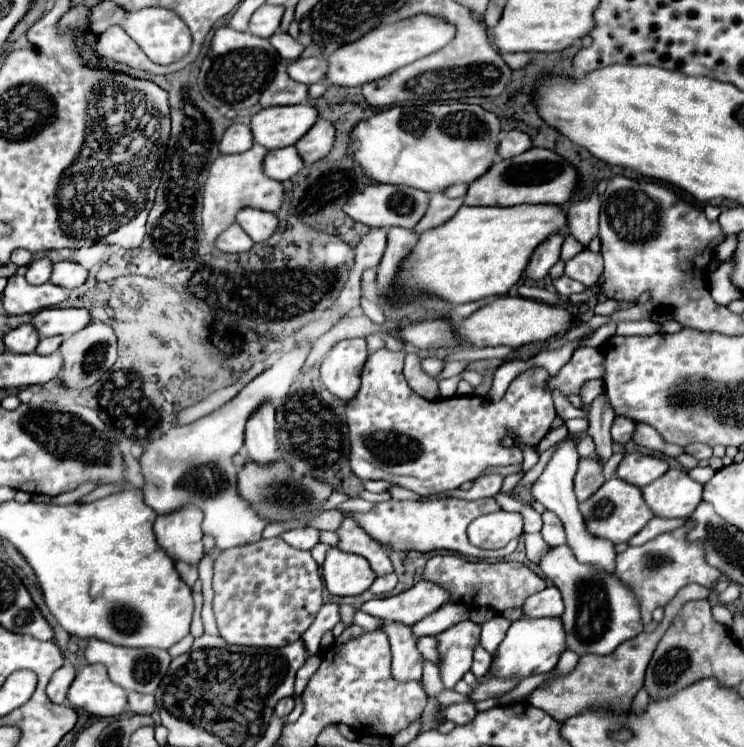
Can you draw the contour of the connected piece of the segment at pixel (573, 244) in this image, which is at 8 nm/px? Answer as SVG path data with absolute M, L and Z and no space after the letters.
M567 235L565 243L563 243L563 249L561 249L561 259L563 259L563 261L569 261L569 259L575 257L581 249L583 249L583 245L579 245L579 241L575 241L575 237Z

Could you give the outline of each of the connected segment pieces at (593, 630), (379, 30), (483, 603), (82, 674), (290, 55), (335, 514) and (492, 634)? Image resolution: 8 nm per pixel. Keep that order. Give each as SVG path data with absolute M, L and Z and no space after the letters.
M567 545L549 549L539 567L563 595L565 611L561 615L561 621L567 633L569 651L577 653L579 657L609 655L617 645L643 631L637 599L633 593L615 575L597 573L595 567L579 563Z
M417 15L405 21L395 21L389 25L381 25L371 29L371 33L365 33L365 37L359 37L359 41L353 41L351 45L341 45L327 57L327 85L341 85L341 87L357 87L365 85L369 81L377 81L381 77L391 75L393 71L445 47L455 35L455 27L435 19Z
M451 553L431 557L425 565L423 579L443 585L445 589L449 589L451 597L467 603L467 607L491 607L495 609L495 613L503 613L509 607L521 607L529 595L547 587L545 581L523 563L467 561L465 557Z
M85 665L71 683L67 701L95 717L119 717L127 709L127 693L109 679L105 665Z
M277 31L269 41L277 49L277 53L289 61L295 61L305 49L299 39L293 39L289 33L283 33L283 31Z
M331 509L331 511L321 511L321 517L311 519L309 525L315 527L315 529L321 529L321 531L337 531L341 527L343 519L345 519L343 513Z
M495 617L487 623L483 623L483 649L493 653L499 647L499 643L505 639L509 625L511 623L505 617Z

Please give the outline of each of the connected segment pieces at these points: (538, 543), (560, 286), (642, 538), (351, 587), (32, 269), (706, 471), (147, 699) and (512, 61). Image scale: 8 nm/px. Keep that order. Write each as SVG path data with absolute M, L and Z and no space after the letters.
M541 533L525 535L525 545L527 545L527 559L533 561L533 563L539 563L539 557L543 555L543 549L547 549L545 541L541 539Z
M561 275L561 277L553 279L553 281L555 281L555 289L557 289L557 293L563 295L563 297L569 297L569 295L573 295L573 293L581 293L581 291L585 289L579 281L569 279L567 275Z
M653 517L635 537L631 537L629 539L629 545L643 545L643 543L647 543L647 541L651 541L651 539L655 539L657 535L661 535L661 533L669 533L669 531L673 531L673 529L679 529L679 527L683 527L683 523L685 523L685 519L667 519L667 517Z
M329 549L323 563L323 577L331 595L345 597L367 591L377 575L371 571L365 557L341 549Z
M47 257L29 263L27 273L25 273L25 279L27 279L31 285L43 285L43 283L49 279L49 275L51 275L51 265L53 265L53 263L51 263Z
M697 465L695 469L689 471L689 475L691 475L691 479L699 481L701 485L705 485L705 483L715 475L715 471L713 471L709 465Z
M129 693L129 709L133 713L151 715L155 711L155 697L153 695L141 695L141 693Z
M511 53L511 55L503 55L503 59L507 61L507 65L511 65L513 71L523 69L525 65L531 63L531 55L527 55L527 53Z

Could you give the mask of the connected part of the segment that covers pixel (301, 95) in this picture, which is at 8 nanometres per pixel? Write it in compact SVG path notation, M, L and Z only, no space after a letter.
M281 71L275 75L275 81L263 91L261 107L271 105L297 105L307 103L307 85L291 81L291 77Z

